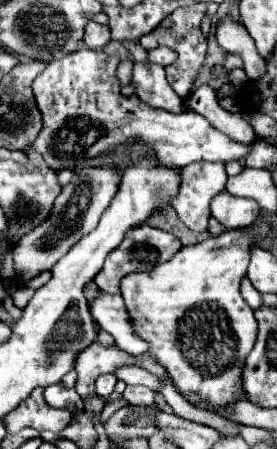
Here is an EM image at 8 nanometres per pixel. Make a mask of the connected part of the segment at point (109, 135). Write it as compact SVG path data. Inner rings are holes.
M81 48L61 60L51 62L33 82L33 94L37 108L43 116L41 134L33 140L33 146L53 170L77 168L79 162L113 152L121 144L133 140L143 142L165 166L187 166L191 162L243 162L249 146L233 142L219 130L215 130L201 114L181 112L169 114L165 110L149 108L139 98L123 96L121 82L117 78L119 58L101 50Z

